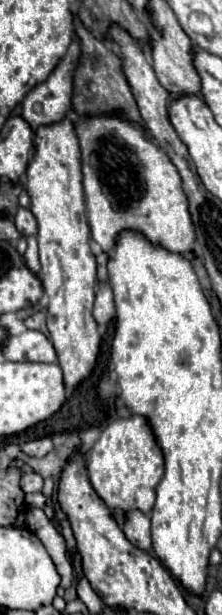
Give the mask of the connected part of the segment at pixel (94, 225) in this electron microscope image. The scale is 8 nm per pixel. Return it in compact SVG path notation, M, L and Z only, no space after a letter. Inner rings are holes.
M97 115L77 121L75 131L81 143L87 219L91 237L101 249L111 251L119 231L137 229L155 245L163 245L187 259L195 257L195 233L181 177L157 143L145 137L143 127L125 123L117 115Z

